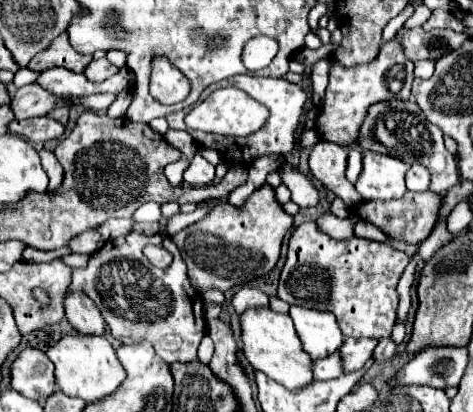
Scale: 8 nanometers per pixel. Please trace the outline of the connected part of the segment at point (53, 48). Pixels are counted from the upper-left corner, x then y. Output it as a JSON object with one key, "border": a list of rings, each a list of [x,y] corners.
{"border":[[[61,33],[47,49],[43,49],[39,55],[31,59],[29,67],[35,71],[43,71],[49,67],[67,67],[75,73],[83,73],[89,61],[91,61],[91,55],[75,53],[75,49],[67,41],[67,33]]]}

